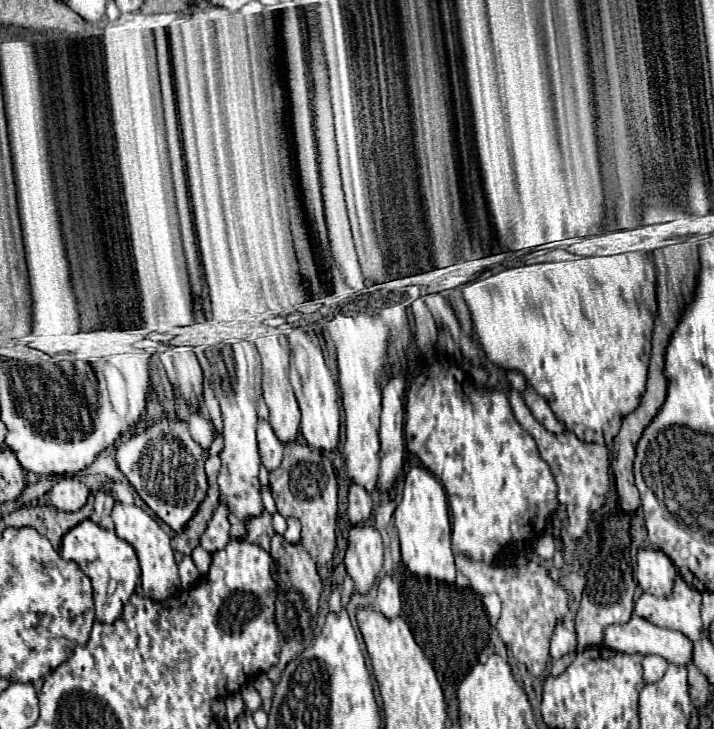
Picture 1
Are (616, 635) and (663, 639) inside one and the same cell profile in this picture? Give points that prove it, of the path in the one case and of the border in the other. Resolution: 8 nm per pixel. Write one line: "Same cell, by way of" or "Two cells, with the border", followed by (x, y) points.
Same cell, by way of (640, 641)

